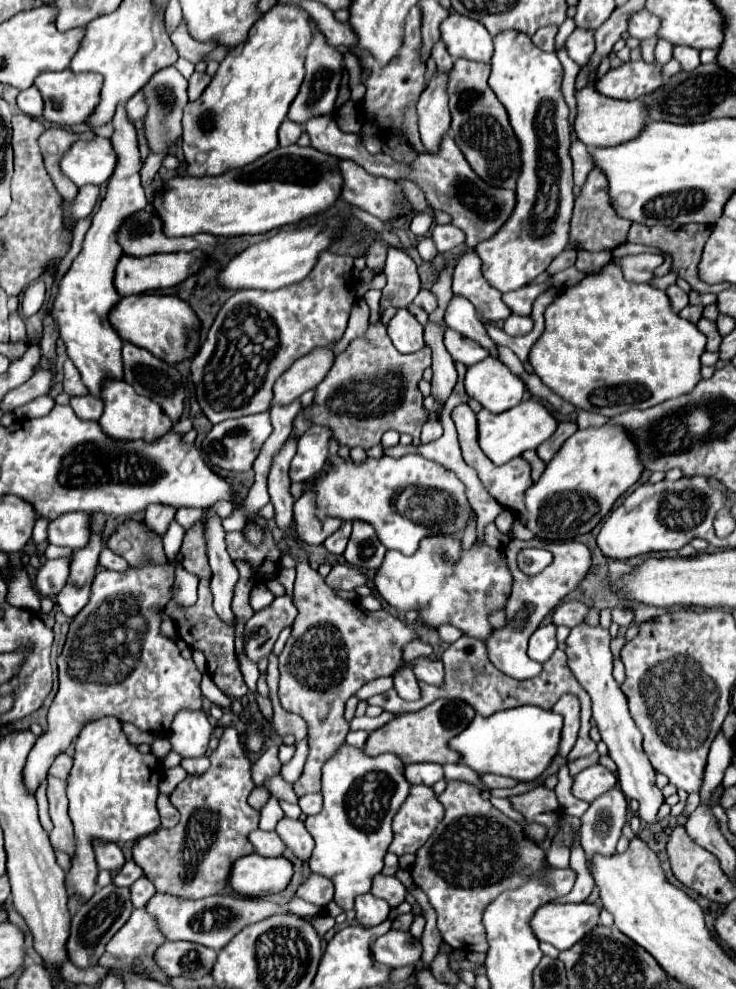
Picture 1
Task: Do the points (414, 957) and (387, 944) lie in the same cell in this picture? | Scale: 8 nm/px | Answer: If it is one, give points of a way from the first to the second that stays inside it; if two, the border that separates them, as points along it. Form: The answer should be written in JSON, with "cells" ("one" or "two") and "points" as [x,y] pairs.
{"cells":"one","points":[[400,953]]}

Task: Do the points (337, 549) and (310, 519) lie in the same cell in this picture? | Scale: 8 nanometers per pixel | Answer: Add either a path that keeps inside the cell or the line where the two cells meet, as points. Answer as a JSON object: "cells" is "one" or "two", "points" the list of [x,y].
{"cells":"two","points":[[323,544],[324,541],[326,541],[326,539],[332,533],[335,533],[338,529],[340,529],[340,527],[343,525],[343,522]]}

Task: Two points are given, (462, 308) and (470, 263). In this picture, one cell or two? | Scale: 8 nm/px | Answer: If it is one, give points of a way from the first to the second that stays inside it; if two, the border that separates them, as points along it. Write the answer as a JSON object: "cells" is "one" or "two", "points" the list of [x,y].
{"cells":"two","points":[[453,294],[461,295],[468,299],[476,308],[478,317],[484,320],[485,323]]}

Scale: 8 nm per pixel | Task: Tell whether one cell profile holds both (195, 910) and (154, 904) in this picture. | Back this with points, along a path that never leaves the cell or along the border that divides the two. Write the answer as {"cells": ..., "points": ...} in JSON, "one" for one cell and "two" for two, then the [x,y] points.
{"cells":"one","points":[[174,922]]}

